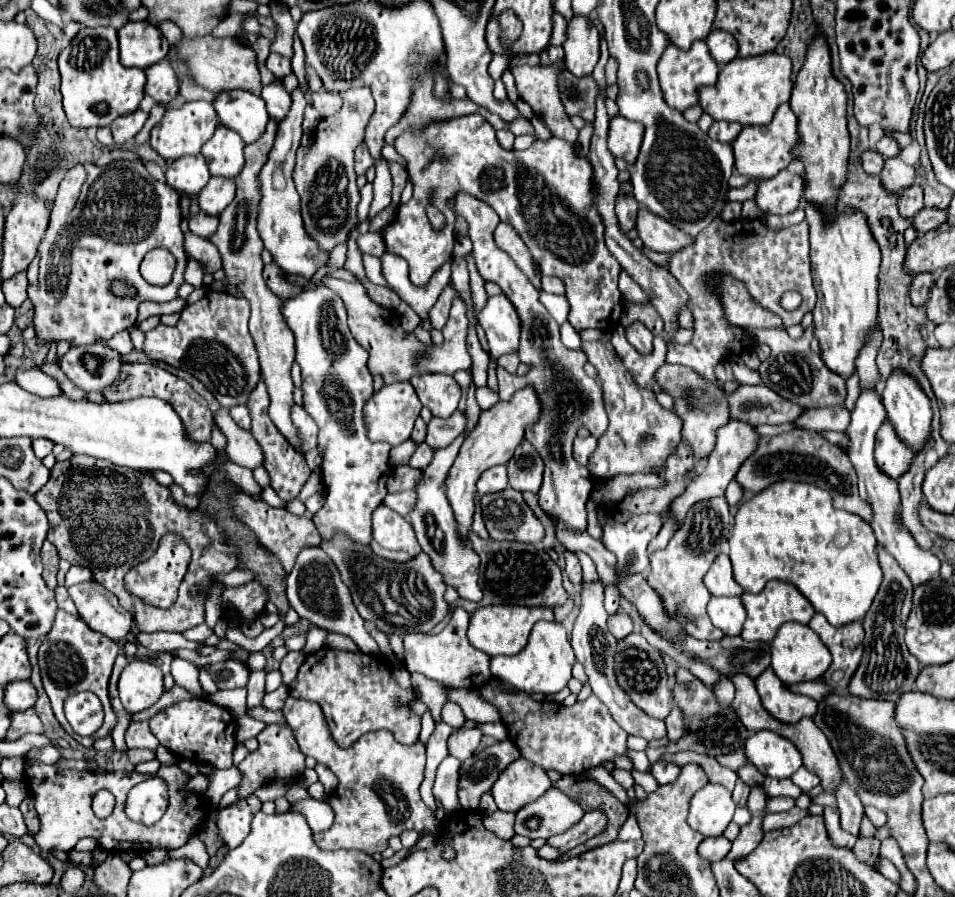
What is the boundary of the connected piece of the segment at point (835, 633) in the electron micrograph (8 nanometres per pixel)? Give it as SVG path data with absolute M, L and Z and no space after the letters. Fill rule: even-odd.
M816 614L808 626L822 638L822 642L832 654L832 664L824 674L824 682L838 692L846 692L848 682L852 674L856 672L862 658L862 650L864 650L862 622L850 622L846 626L834 628L822 614ZM836 672L840 672L838 680L834 678Z

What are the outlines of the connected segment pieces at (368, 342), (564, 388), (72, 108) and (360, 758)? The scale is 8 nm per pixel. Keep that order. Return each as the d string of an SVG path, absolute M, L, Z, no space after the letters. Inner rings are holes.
M324 278L328 288L332 288L342 300L348 310L348 328L354 336L354 340L370 354L368 358L368 368L372 376L382 376L386 384L392 382L406 382L412 376L422 376L422 374L454 374L458 370L470 368L470 354L466 348L466 328L468 328L468 318L466 318L466 304L461 298L453 300L450 309L450 318L446 326L442 328L444 332L444 344L442 346L426 346L418 342L414 334L404 332L400 326L398 316L392 310L384 310L380 304L372 302L364 290L362 284L358 282L344 282L336 278Z
M458 194L454 208L470 224L470 238L474 244L474 258L480 276L486 282L494 282L502 288L506 298L514 304L522 324L518 354L520 362L530 366L530 372L526 376L519 376L510 374L498 366L497 379L500 384L500 400L512 400L516 390L532 386L542 404L542 418L526 428L526 440L534 444L534 448L546 464L544 482L538 492L538 502L542 510L550 512L550 516L554 516L556 520L570 524L570 528L586 530L586 502L590 494L590 476L588 470L572 458L572 442L580 426L586 426L592 436L602 436L606 432L608 416L604 410L602 388L594 378L590 378L584 372L586 354L582 350L568 350L560 342L560 326L538 300L540 292L534 288L528 276L516 266L516 262L496 246L492 232L496 230L500 218L494 212L494 208L470 194Z
M112 26L82 28L76 38L60 52L58 58L62 74L62 96L68 122L74 128L110 126L118 116L138 110L144 98L146 76L144 70L126 68L118 60L118 38Z
M288 696L282 714L292 728L300 750L328 766L340 780L338 788L328 798L328 804L334 810L334 824L330 830L314 834L314 842L322 850L342 848L374 854L386 850L388 840L400 836L404 830L416 830L418 834L428 832L434 836L442 832L440 820L430 816L430 808L422 802L419 789L424 780L426 748L419 740L412 746L402 746L388 730L378 730L362 736L350 748L340 748L330 736L318 702Z

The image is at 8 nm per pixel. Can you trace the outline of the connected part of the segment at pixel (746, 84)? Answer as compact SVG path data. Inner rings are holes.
M770 52L766 56L752 56L752 58L734 58L728 62L714 86L698 88L698 104L706 114L714 120L724 122L738 122L742 126L766 126L770 124L776 108L790 100L792 94L792 62L790 58Z

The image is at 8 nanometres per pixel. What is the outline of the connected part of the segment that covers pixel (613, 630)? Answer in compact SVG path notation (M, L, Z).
M620 610L616 616L608 618L608 628L610 628L610 634L618 640L624 640L628 634L634 632L634 624L624 610Z

